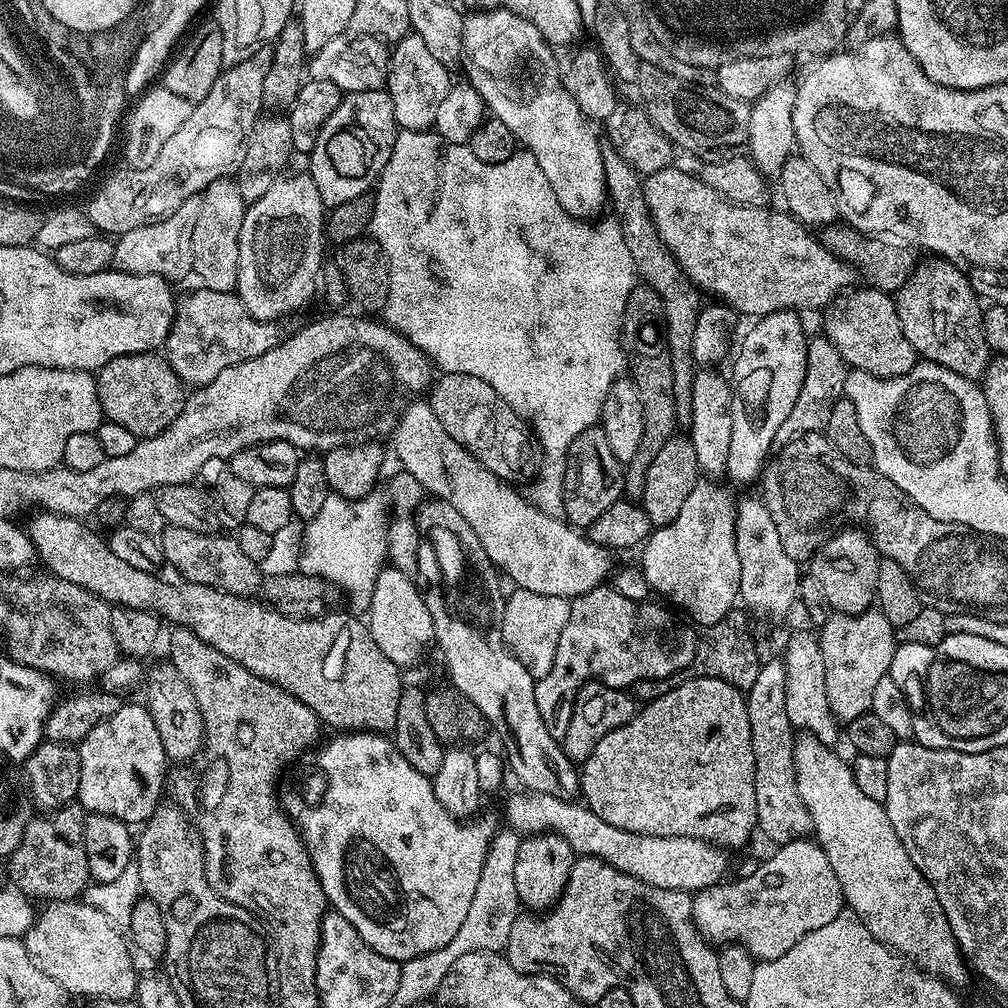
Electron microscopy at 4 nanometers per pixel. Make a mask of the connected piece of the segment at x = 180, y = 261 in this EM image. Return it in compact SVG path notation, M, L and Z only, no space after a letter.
M191 196L174 214L165 220L155 220L146 226L124 232L115 241L116 249L112 259L112 268L117 272L130 274L154 274L169 282L177 282L183 276L193 275L194 262L194 222L198 222L198 213L202 211L200 196Z

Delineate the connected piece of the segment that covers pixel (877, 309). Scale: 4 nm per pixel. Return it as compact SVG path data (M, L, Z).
M857 287L832 301L826 312L828 321L823 331L834 342L849 369L869 372L883 380L902 376L918 363L918 357L914 346L910 346L910 338L902 334L896 301L889 293L878 288L863 287Z

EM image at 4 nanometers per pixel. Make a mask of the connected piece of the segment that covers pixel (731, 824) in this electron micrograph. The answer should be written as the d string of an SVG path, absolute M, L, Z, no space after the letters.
M692 676L685 678L681 684L674 686L662 698L654 698L647 701L637 711L630 722L618 726L618 730L610 730L598 746L586 758L578 768L580 774L579 795L583 803L591 808L598 818L610 822L610 826L618 826L620 830L630 830L634 834L654 834L655 836L685 836L686 838L698 838L711 844L718 844L725 850L740 848L752 836L752 831L757 831L756 815L758 806L754 798L754 746L750 738L750 714L748 713L748 701L741 689L730 686L730 682L722 682L722 678L710 678L709 676Z

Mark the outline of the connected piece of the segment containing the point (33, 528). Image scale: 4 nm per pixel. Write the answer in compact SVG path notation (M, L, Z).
M36 510L26 523L28 537L32 539L32 547L35 555L44 562L51 575L70 582L78 590L84 588L109 600L109 605L123 608L138 608L147 612L154 612L169 625L182 628L192 628L204 642L214 646L216 650L222 650L228 658L234 658L240 666L246 666L260 678L266 678L266 682L274 682L282 686L298 702L306 702L310 710L319 718L321 725L328 724L332 730L351 730L353 732L379 732L388 734L396 727L398 718L398 698L402 691L400 676L402 669L386 654L382 654L378 642L370 634L367 623L360 620L351 611L332 612L325 611L324 615L314 620L299 620L290 618L278 610L269 608L267 604L256 598L239 596L218 590L214 586L196 585L187 582L171 584L163 580L156 572L138 570L111 550L107 539L101 537L83 519L74 516L59 516L56 512Z

